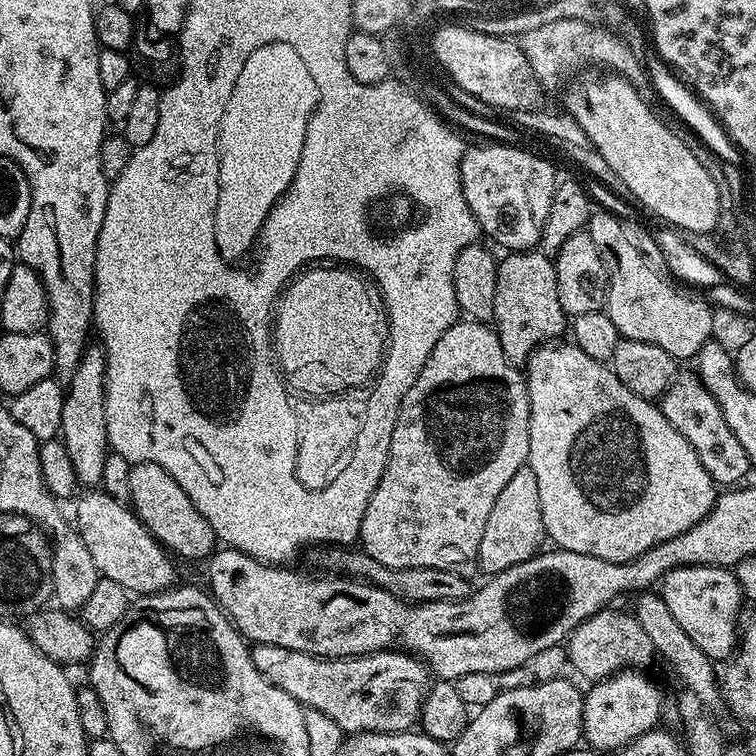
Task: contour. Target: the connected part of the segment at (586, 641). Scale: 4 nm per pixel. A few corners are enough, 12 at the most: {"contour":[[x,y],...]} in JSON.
{"contour":[[609,606],[566,641],[588,679],[644,670],[650,634],[631,611]]}

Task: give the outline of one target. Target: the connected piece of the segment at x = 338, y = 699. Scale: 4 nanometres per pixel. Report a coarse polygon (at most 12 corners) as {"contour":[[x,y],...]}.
{"contour":[[252,644],[254,666],[345,734],[417,727],[425,661]]}

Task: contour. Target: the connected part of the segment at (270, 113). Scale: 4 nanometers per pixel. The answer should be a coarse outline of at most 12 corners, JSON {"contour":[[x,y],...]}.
{"contour":[[254,50],[220,133],[216,249],[240,262],[292,184],[319,97]]}

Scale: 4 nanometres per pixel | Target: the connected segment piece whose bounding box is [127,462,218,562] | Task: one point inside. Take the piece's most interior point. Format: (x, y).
(159, 503)

